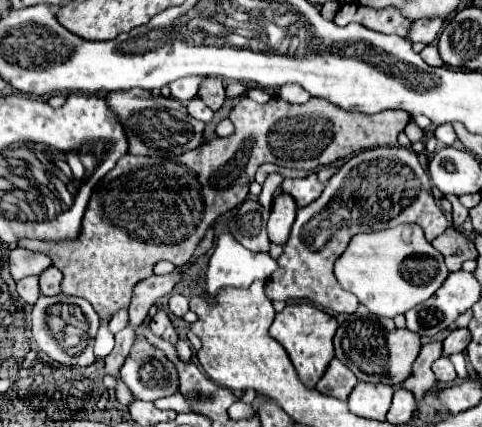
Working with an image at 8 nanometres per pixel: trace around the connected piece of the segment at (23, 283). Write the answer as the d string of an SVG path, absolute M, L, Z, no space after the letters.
M38 275L20 279L20 281L18 281L18 293L20 293L20 297L22 297L22 299L24 299L26 303L34 305L34 303L36 303L36 299L40 297L40 285L38 285Z

